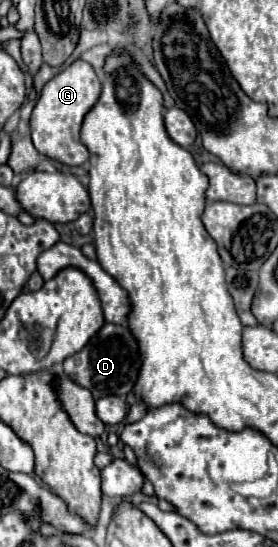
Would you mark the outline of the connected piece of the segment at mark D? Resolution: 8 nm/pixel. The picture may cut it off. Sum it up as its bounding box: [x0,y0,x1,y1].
[63,323,141,399]

